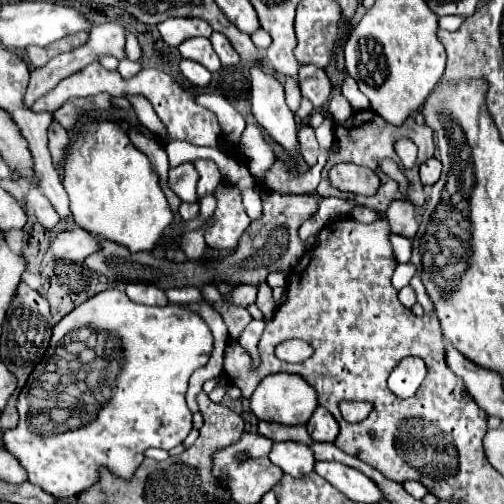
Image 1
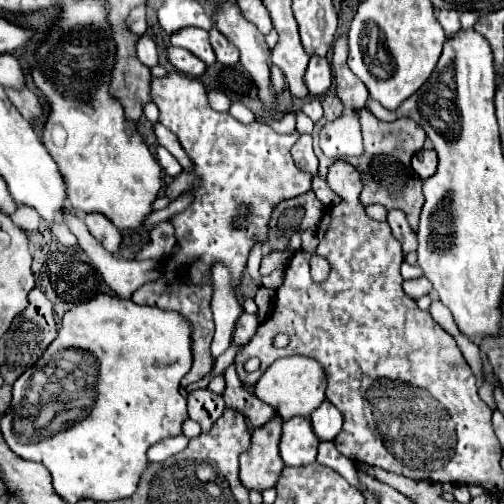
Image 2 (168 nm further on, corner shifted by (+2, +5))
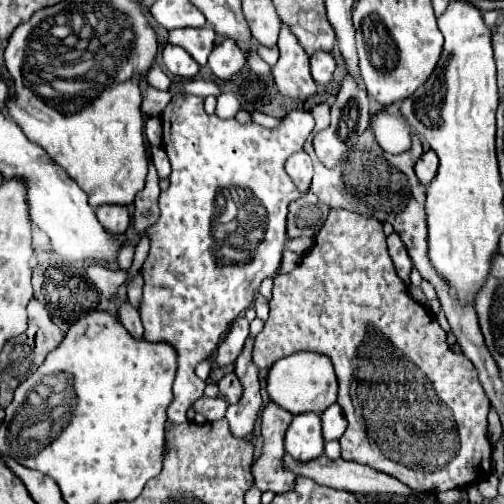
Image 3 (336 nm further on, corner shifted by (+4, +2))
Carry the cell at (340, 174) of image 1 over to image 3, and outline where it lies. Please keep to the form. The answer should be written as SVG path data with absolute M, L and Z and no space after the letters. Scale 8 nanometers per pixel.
M330 209L328 219L324 221L320 233L314 239L314 247L302 257L300 265L292 271L292 273L280 273L274 277L274 287L272 287L272 301L270 301L270 317L262 329L262 333L256 335L256 343L254 343L254 363L260 369L268 369L272 367L278 359L292 355L296 351L316 351L316 353L324 353L332 359L336 375L338 375L338 405L344 409L344 415L348 419L348 429L344 431L344 435L340 437L340 445L342 445L342 457L346 461L356 461L362 465L368 465L380 473L392 475L398 481L402 481L404 485L408 485L412 491L418 493L440 493L440 491L448 491L448 489L456 489L456 487L466 487L478 479L482 479L486 473L492 471L492 445L488 441L488 409L490 409L490 401L484 395L484 389L480 387L476 369L472 365L470 359L466 359L464 355L456 355L456 351L450 349L448 341L446 341L446 331L438 325L436 317L428 313L428 309L420 303L416 303L410 295L408 295L408 287L404 285L404 281L396 275L392 259L388 255L386 249L386 235L382 231L382 223L372 219L372 217L364 217L346 209Z

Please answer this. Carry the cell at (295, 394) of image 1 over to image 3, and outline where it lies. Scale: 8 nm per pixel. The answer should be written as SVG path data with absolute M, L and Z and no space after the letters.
M298 351L290 357L282 357L274 363L274 367L268 373L268 385L266 391L274 403L278 403L282 409L298 415L298 413L322 413L326 407L336 403L338 397L338 379L332 367L332 361L326 355L312 353L312 351Z

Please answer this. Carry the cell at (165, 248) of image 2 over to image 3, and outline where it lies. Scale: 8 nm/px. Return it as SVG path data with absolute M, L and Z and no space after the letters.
M90 265L88 277L92 279L92 283L98 287L98 291L106 299L112 299L112 295L118 291L118 287L126 281L126 271L110 271L104 265Z

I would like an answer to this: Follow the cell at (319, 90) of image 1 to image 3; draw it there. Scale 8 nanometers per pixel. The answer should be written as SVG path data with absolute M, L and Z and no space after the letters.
M316 51L310 57L310 71L312 71L312 77L318 85L328 85L330 79L332 79L334 69L336 69L336 61L334 61L332 53Z

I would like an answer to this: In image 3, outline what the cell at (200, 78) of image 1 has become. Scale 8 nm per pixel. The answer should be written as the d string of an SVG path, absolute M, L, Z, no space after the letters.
M170 43L164 47L164 65L168 73L172 73L174 77L182 77L182 79L194 79L200 69L200 65L188 55L188 51Z

